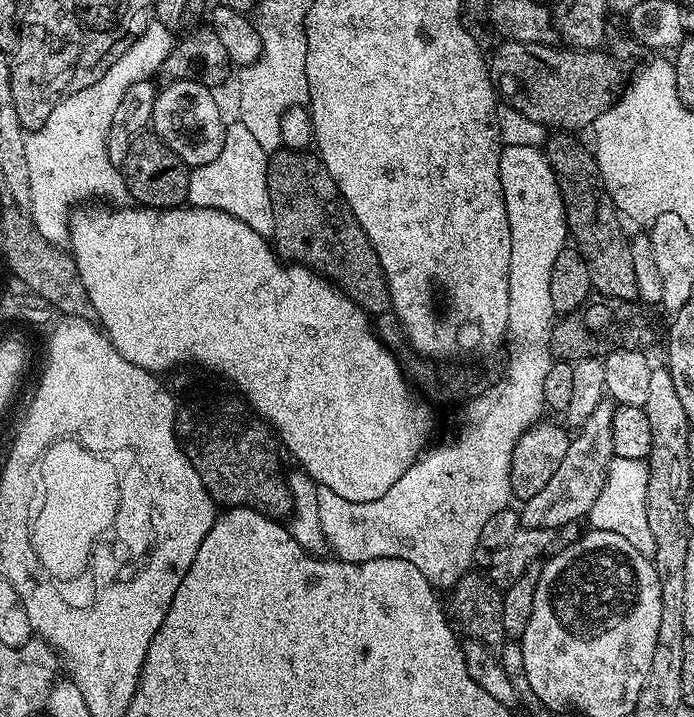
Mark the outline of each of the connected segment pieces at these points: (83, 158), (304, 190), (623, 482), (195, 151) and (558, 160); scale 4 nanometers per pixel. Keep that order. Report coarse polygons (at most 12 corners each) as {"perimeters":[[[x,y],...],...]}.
{"perimeters":[[[149,23],[24,138],[33,226],[64,240],[77,206],[129,203],[108,157],[132,83],[174,47]],[[311,151],[268,162],[281,261],[388,312],[370,238]],[[614,458],[587,523],[651,558],[648,465]],[[173,79],[156,93],[151,131],[189,169],[222,154],[213,89]],[[557,131],[567,235],[601,297],[636,300],[634,258],[597,157]]]}

